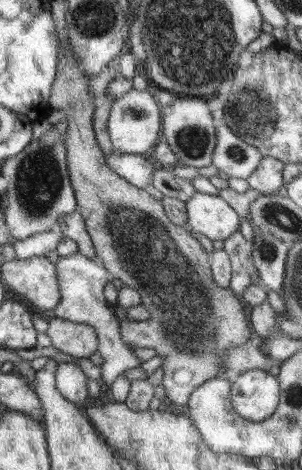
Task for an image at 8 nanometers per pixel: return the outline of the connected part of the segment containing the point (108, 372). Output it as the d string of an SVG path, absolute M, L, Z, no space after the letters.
M76 253L68 258L60 257L56 261L57 276L60 280L61 304L54 309L56 318L66 319L68 322L77 322L93 326L97 330L100 338L100 348L98 352L103 356L104 362L100 366L102 370L102 381L104 389L104 400L109 400L109 387L120 376L123 376L126 370L136 368L143 364L137 356L131 351L128 344L121 335L121 326L116 316L114 305L108 304L103 290L108 283L108 270L101 264L97 258L88 258L82 254Z

